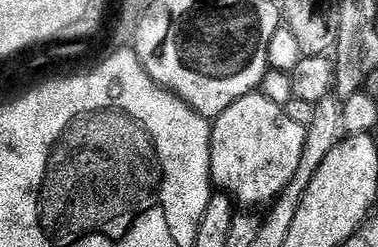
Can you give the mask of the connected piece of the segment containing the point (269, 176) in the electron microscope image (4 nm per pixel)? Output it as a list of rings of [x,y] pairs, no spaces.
[[[252,93],[241,98],[234,98],[232,105],[222,111],[212,120],[212,135],[210,137],[210,173],[212,186],[220,189],[226,195],[232,196],[238,204],[247,206],[268,204],[265,195],[275,200],[280,192],[294,179],[302,161],[303,149],[306,147],[308,128],[285,112],[282,104],[269,99],[268,94]]]

